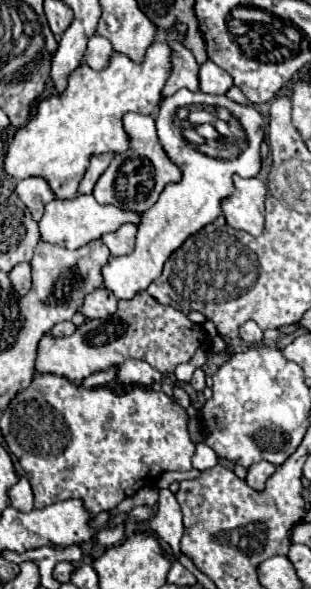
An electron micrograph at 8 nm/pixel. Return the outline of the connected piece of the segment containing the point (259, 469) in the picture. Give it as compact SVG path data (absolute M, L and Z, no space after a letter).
M258 462L254 466L248 468L248 476L246 476L246 484L254 490L264 490L266 480L270 478L270 474L274 474L276 466L270 462Z

